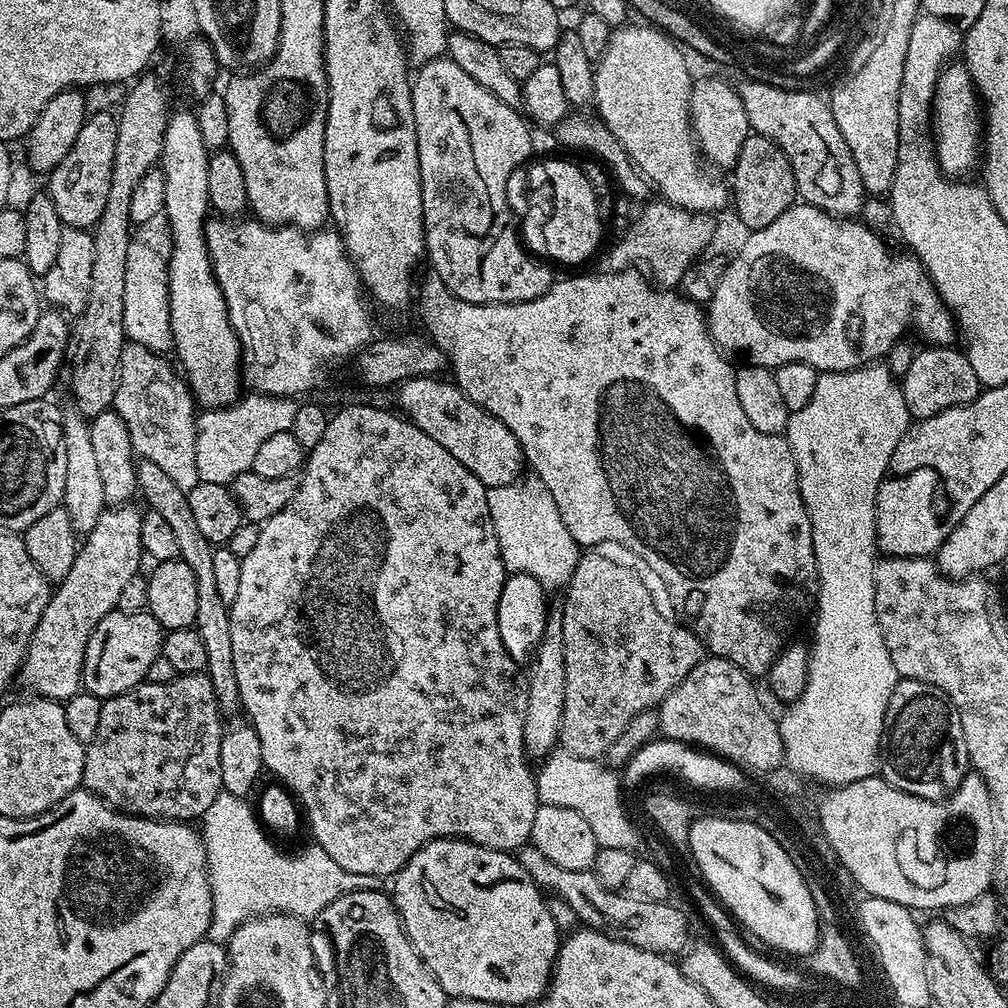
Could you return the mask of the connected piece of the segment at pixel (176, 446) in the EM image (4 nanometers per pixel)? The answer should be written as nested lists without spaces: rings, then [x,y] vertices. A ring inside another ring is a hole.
[[[125,343],[120,359],[120,377],[116,383],[114,411],[130,430],[133,453],[140,460],[162,466],[162,470],[170,474],[170,479],[177,484],[178,490],[188,493],[200,483],[195,458],[198,408],[181,373],[164,360],[161,353],[152,352],[146,345]]]

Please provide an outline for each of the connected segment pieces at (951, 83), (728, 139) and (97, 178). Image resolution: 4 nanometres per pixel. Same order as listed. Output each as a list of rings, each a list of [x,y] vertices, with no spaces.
[[[949,63],[940,73],[932,99],[930,132],[934,137],[936,161],[945,176],[964,178],[975,164],[977,167],[982,152],[982,101],[976,95],[976,88],[963,63]]]
[[[712,76],[705,80],[697,79],[692,85],[692,101],[688,103],[688,111],[692,121],[692,135],[703,159],[725,170],[731,169],[738,158],[742,142],[750,135],[744,103],[735,87],[724,80],[715,80]]]
[[[93,112],[87,117],[78,130],[78,138],[74,146],[70,146],[70,154],[58,162],[58,166],[47,177],[46,191],[52,197],[54,210],[58,210],[58,218],[70,228],[91,229],[98,222],[102,210],[106,206],[106,198],[110,194],[110,178],[112,177],[112,163],[114,162],[114,146],[116,145],[117,117],[112,112]]]

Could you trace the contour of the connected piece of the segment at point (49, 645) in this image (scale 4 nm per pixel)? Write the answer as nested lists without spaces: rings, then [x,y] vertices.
[[[131,503],[105,507],[98,522],[94,522],[94,530],[90,530],[83,537],[74,558],[74,566],[70,566],[70,574],[66,574],[66,578],[49,595],[46,610],[30,638],[24,661],[20,663],[18,680],[29,688],[29,693],[44,696],[47,700],[63,702],[81,691],[84,655],[86,646],[90,642],[90,634],[94,626],[98,626],[98,622],[106,618],[106,614],[116,611],[116,603],[122,594],[122,589],[126,587],[126,582],[130,582],[130,578],[138,575],[141,571],[140,560],[145,559],[140,537],[143,515],[141,509],[132,507]]]

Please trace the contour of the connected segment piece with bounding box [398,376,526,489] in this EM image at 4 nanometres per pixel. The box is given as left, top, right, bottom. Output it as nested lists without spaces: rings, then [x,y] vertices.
[[[417,376],[403,381],[398,388],[399,411],[418,426],[418,430],[430,434],[438,446],[446,446],[446,450],[450,450],[450,454],[454,454],[454,458],[458,458],[458,462],[462,462],[462,466],[466,466],[485,488],[506,486],[521,479],[526,461],[518,438],[514,438],[501,420],[473,402],[455,383],[440,379],[444,378]]]

